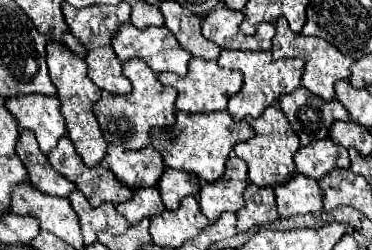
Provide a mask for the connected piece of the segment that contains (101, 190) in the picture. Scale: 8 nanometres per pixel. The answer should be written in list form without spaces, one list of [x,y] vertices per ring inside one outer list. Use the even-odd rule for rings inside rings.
[[[64,135],[58,145],[48,155],[50,165],[70,179],[88,199],[90,205],[100,205],[104,201],[120,203],[128,201],[132,197],[132,189],[128,189],[124,183],[120,183],[114,173],[110,173],[106,167],[86,167],[82,157],[76,153],[72,141]]]

